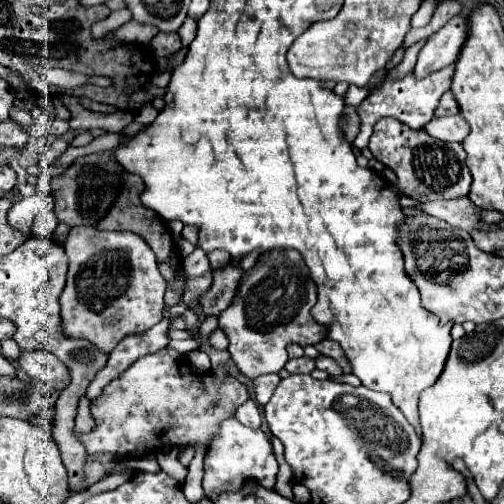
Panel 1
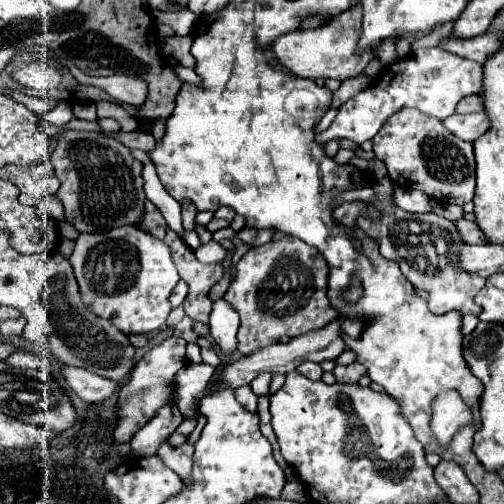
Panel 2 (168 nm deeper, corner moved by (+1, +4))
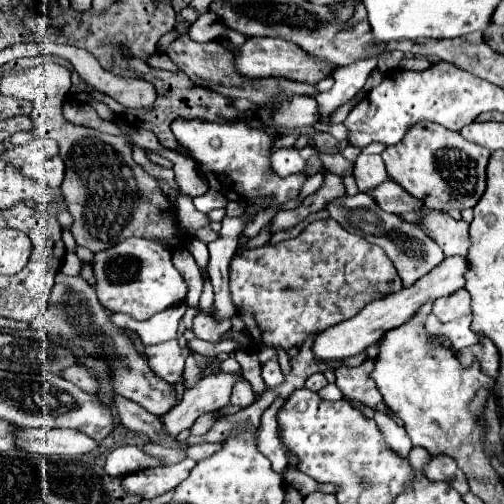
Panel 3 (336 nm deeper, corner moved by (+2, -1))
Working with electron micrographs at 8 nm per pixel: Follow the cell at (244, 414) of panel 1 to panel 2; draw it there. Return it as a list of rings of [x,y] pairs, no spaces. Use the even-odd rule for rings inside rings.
[[[250,385],[236,387],[236,389],[234,389],[234,397],[238,399],[240,405],[244,405],[246,409],[250,409],[252,413],[256,411],[256,395],[254,395],[254,391],[252,391]]]

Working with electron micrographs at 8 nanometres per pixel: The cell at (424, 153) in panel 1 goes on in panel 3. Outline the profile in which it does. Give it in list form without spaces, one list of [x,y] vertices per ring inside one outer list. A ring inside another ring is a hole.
[[[419,122],[411,126],[405,138],[381,152],[387,174],[411,196],[421,198],[427,208],[449,212],[453,208],[473,208],[485,190],[485,166],[491,152],[483,146],[467,142],[459,132],[445,130],[435,122]]]

